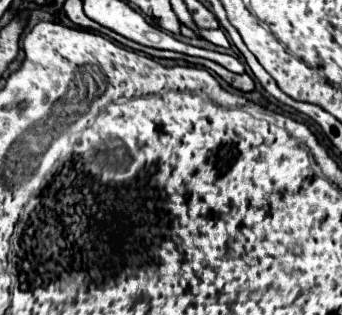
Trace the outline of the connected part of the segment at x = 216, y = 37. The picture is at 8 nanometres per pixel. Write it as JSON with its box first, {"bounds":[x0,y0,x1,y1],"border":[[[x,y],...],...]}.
{"bounds":[200,30,230,48],"border":[[[200,30],[200,36],[206,38],[208,42],[212,42],[212,44],[216,44],[216,46],[222,46],[222,48],[230,46],[224,30]]]}

